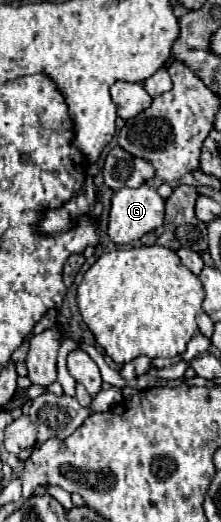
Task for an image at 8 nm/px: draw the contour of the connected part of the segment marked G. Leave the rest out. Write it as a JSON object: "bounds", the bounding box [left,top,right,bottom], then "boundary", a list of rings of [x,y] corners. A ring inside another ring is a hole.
{"bounds":[109,188,165,244],"boundary":[[[121,188],[111,200],[109,238],[115,244],[131,244],[163,224],[165,202],[155,188]]]}

